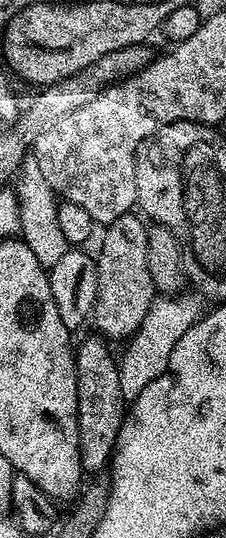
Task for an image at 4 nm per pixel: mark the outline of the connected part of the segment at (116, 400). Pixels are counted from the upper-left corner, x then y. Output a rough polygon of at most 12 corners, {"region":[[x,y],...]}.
{"region":[[103,335],[75,345],[85,473],[112,463],[126,401]]}

